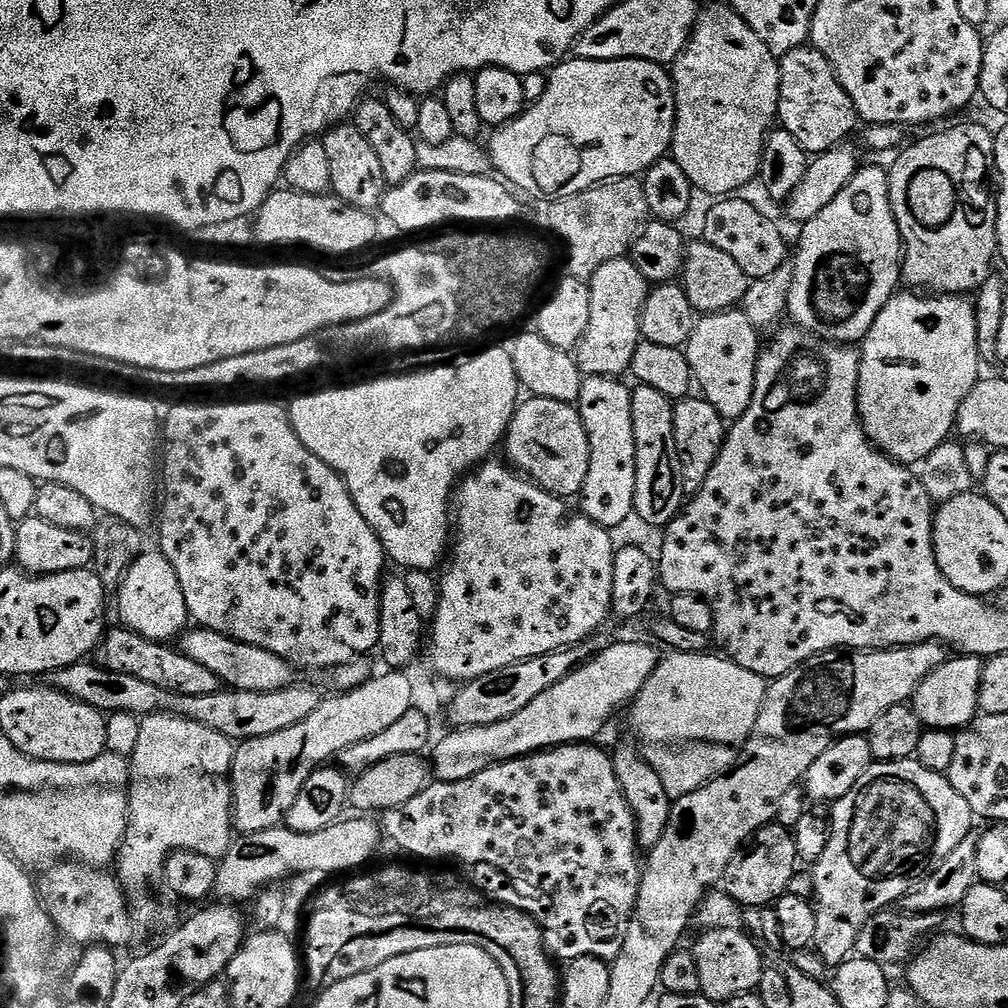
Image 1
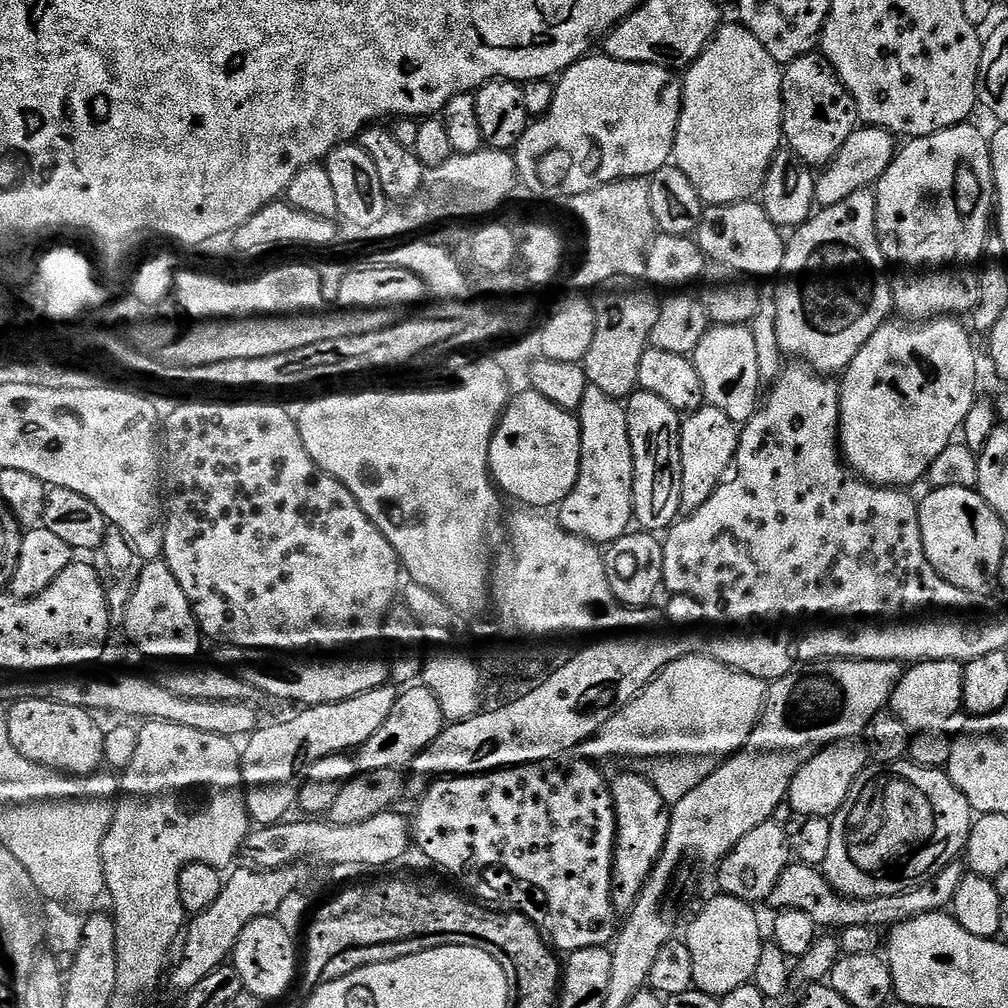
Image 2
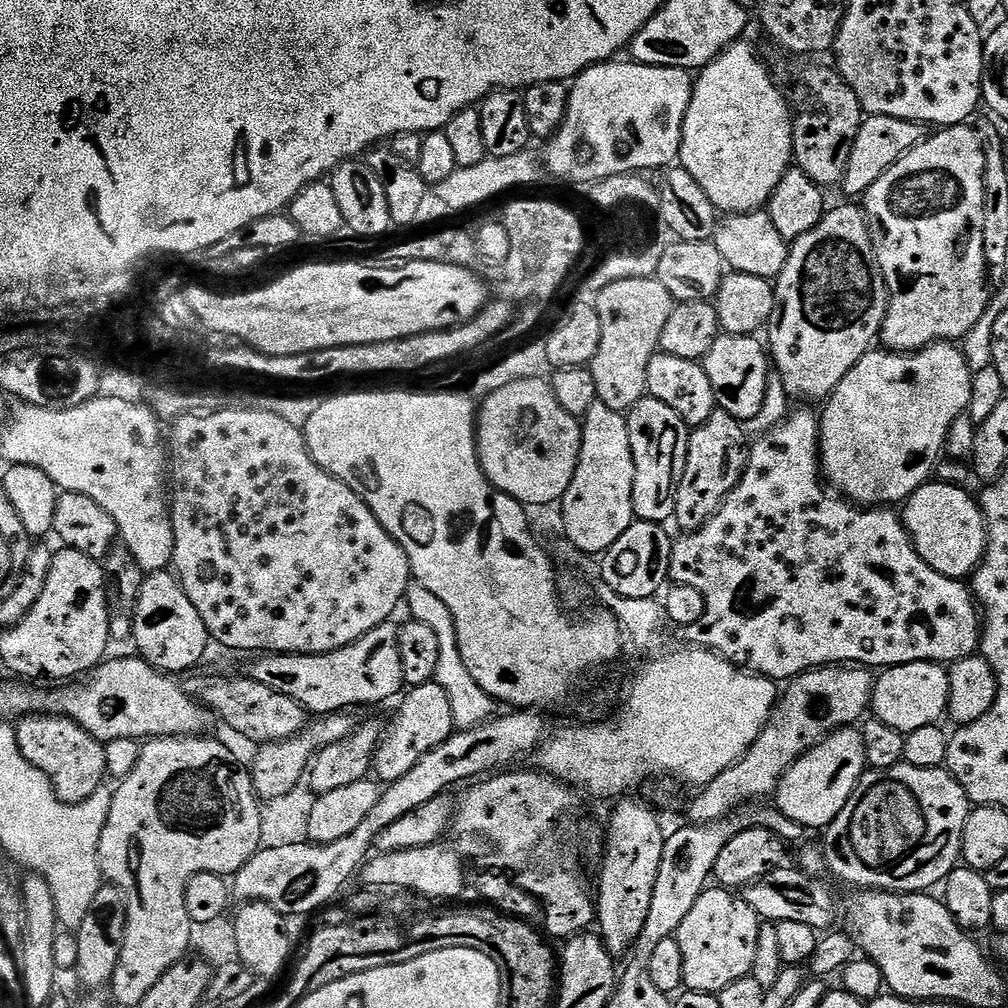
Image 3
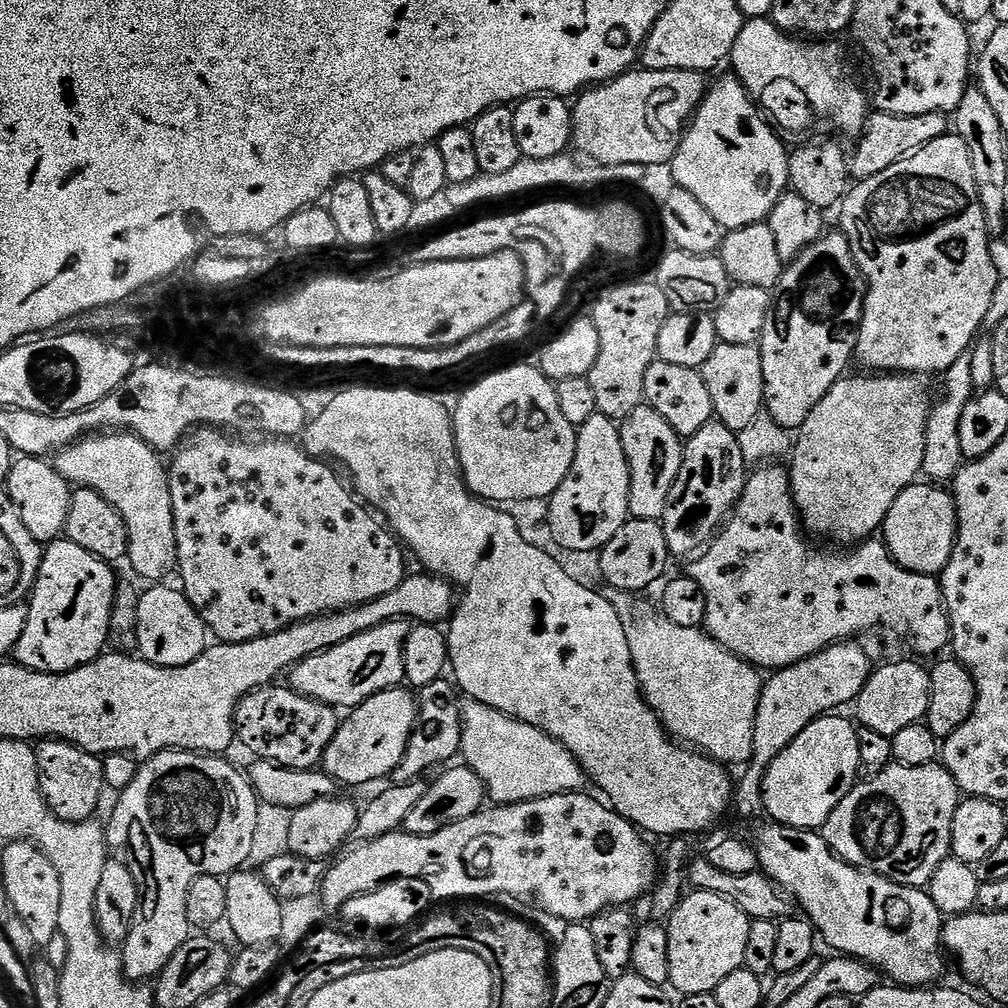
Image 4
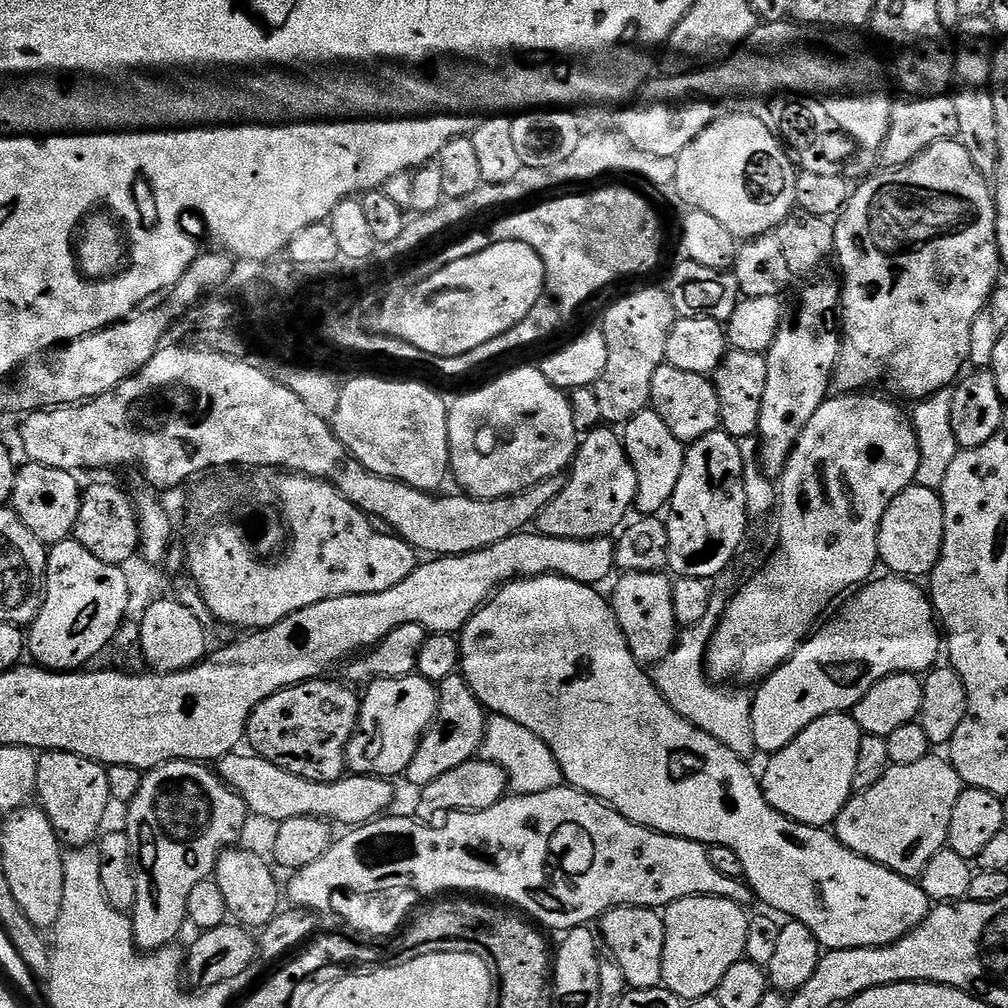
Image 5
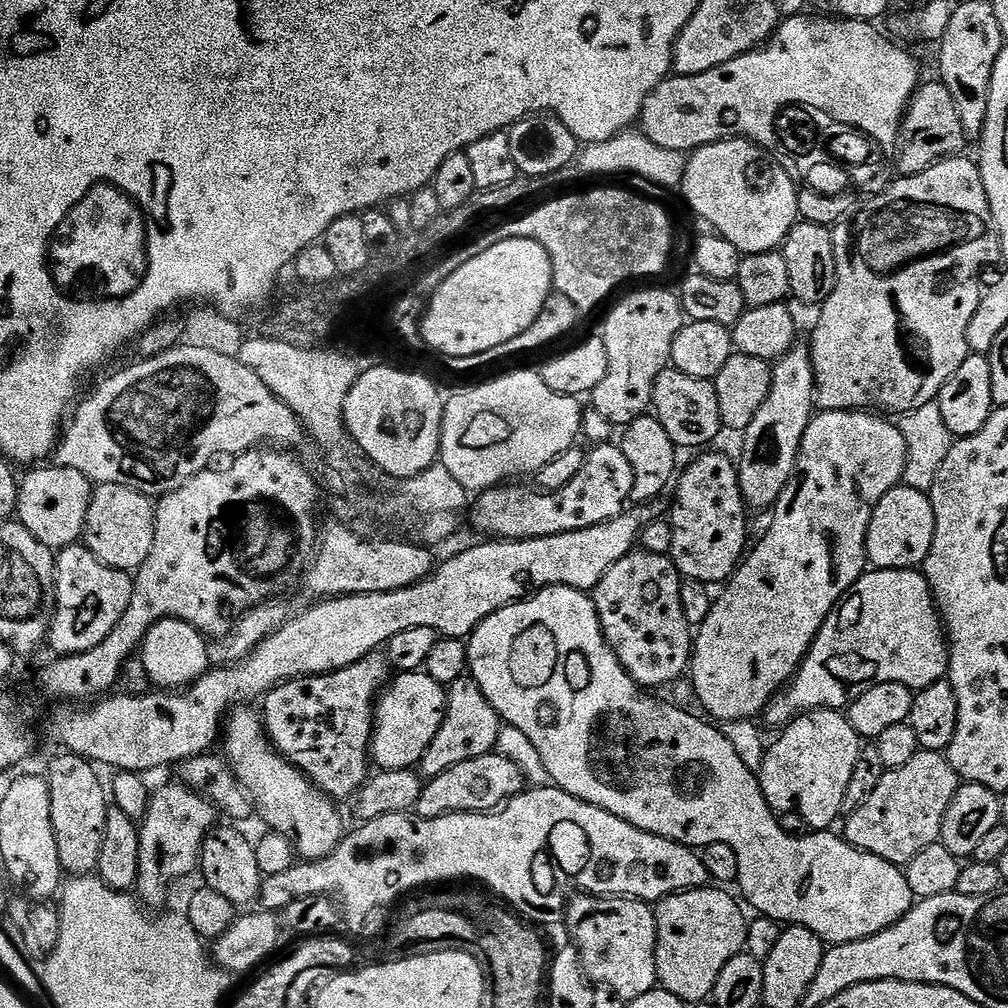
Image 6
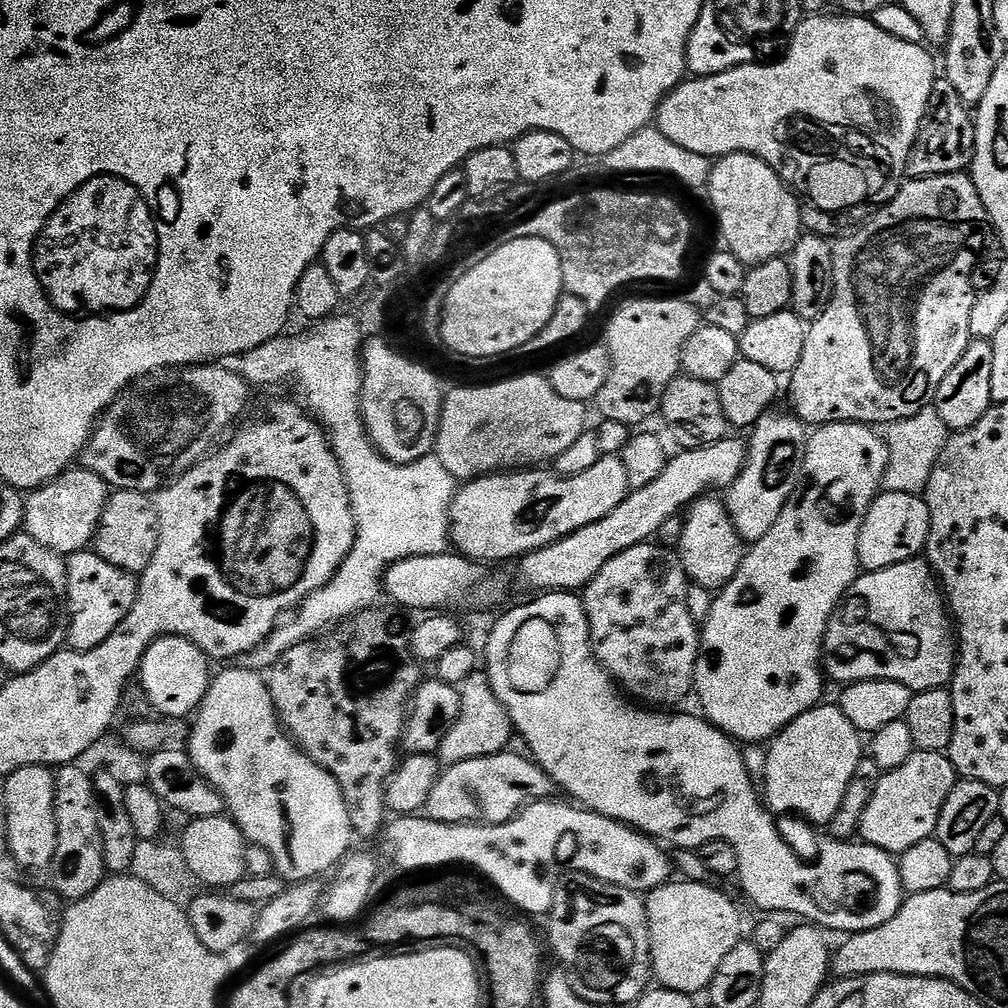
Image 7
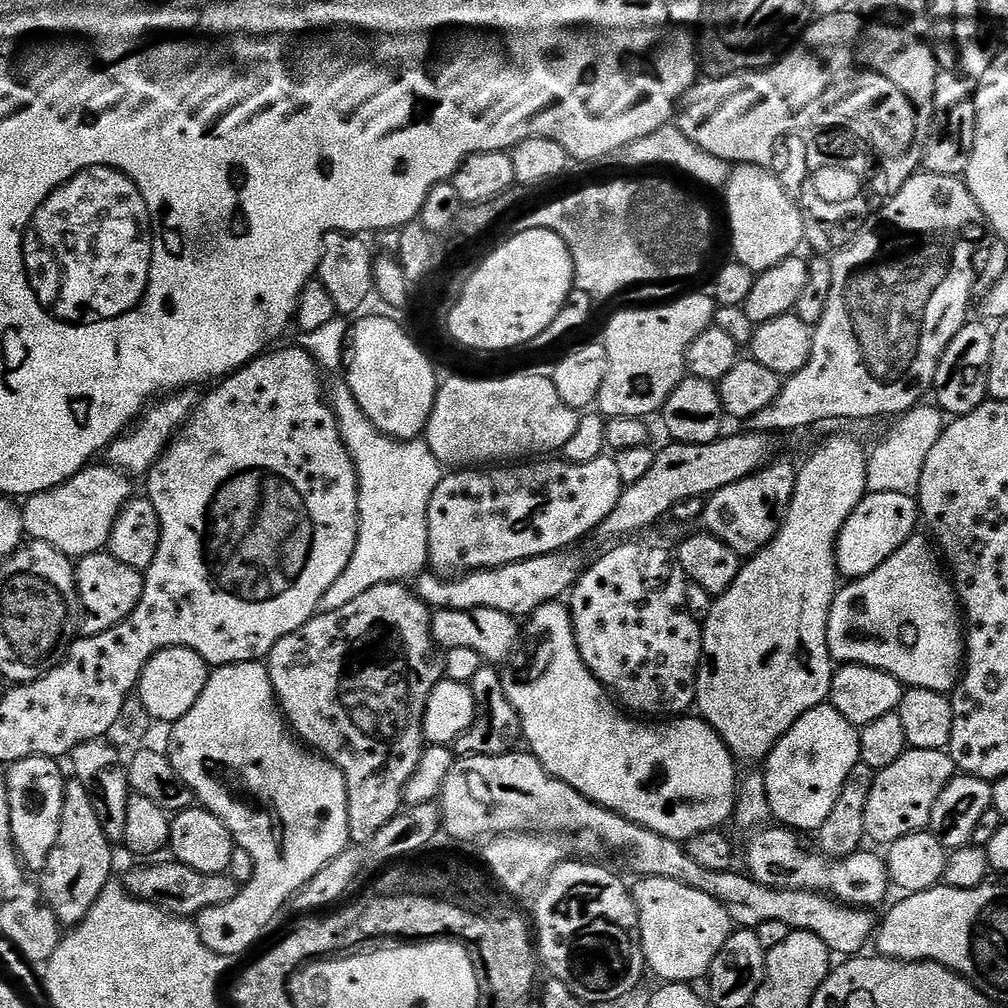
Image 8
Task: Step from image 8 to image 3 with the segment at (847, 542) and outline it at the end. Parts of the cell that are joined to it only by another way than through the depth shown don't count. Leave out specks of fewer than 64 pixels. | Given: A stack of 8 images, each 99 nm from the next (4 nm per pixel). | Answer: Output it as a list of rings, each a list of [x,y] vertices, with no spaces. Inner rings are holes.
[[[929,482],[923,484],[902,508],[904,528],[916,547],[916,553],[926,562],[926,566],[930,566],[946,578],[958,581],[971,577],[979,568],[988,542],[988,530],[984,527],[984,513],[980,511],[977,497],[971,496],[966,488],[959,484]]]

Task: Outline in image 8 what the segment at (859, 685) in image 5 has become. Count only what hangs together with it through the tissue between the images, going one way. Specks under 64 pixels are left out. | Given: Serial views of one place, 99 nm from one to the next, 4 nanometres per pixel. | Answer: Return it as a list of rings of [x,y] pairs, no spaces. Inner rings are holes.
[[[923,535],[911,536],[894,555],[882,562],[882,566],[878,566],[878,570],[866,574],[861,580],[845,583],[845,588],[843,585],[837,591],[828,619],[828,649],[837,665],[870,666],[898,678],[908,688],[925,688],[948,694],[962,679],[962,665],[966,660],[966,628],[962,623],[953,581],[946,575],[933,541]]]

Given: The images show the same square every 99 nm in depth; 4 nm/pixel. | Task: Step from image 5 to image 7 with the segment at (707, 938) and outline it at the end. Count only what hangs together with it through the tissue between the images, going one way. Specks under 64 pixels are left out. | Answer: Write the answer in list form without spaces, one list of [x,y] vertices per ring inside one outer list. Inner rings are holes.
[[[669,882],[647,893],[648,933],[655,983],[672,992],[697,994],[711,989],[722,958],[742,942],[740,912],[724,892],[711,883]]]

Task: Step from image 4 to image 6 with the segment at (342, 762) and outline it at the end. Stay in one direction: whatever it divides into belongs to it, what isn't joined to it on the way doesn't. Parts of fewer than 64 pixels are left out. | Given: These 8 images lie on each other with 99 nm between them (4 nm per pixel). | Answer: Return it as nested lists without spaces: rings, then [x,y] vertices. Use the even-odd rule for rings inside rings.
[[[421,670],[399,673],[381,691],[374,705],[371,763],[385,772],[403,768],[415,769],[422,754],[426,754],[430,742],[434,742],[434,734],[438,734],[438,726],[442,726],[447,705],[448,693],[445,685],[434,682],[434,678],[430,678],[427,672]]]

